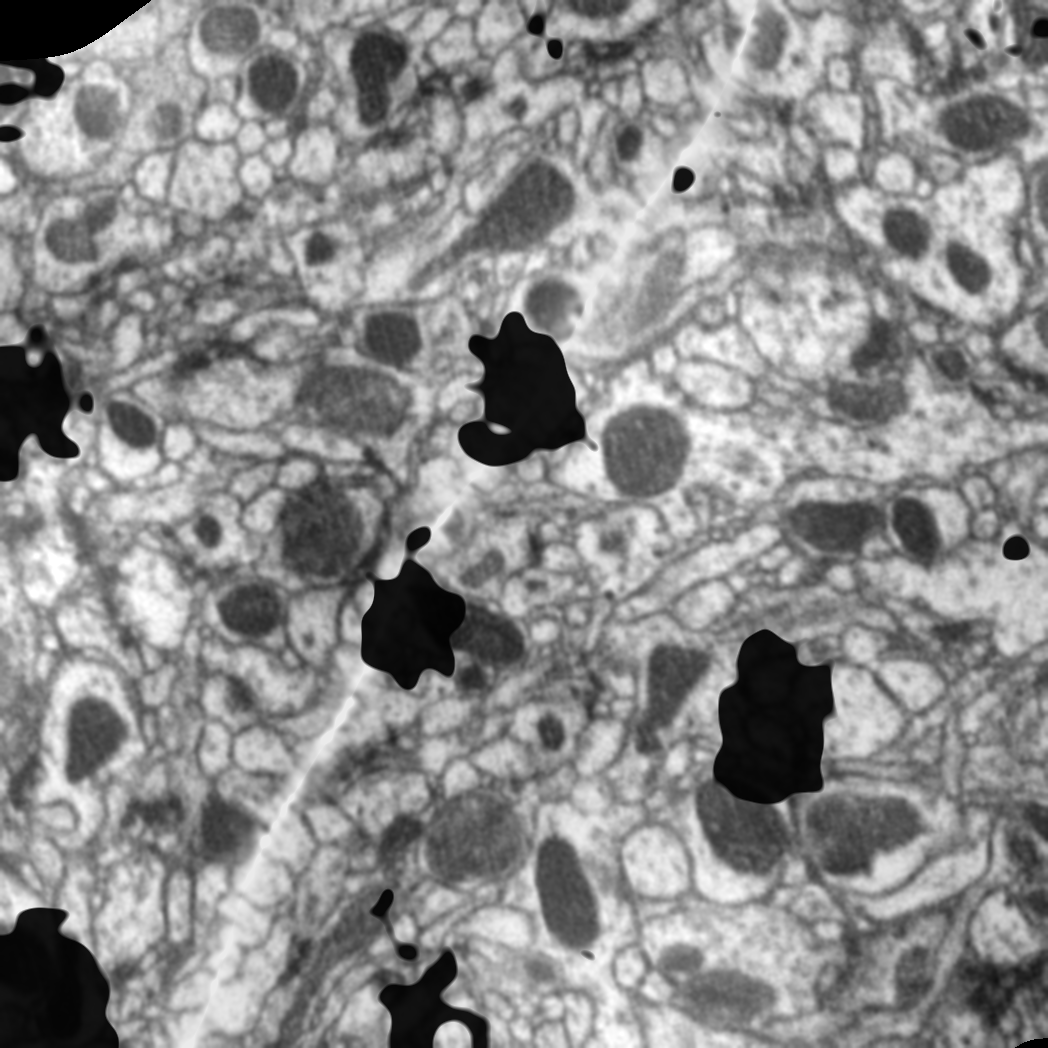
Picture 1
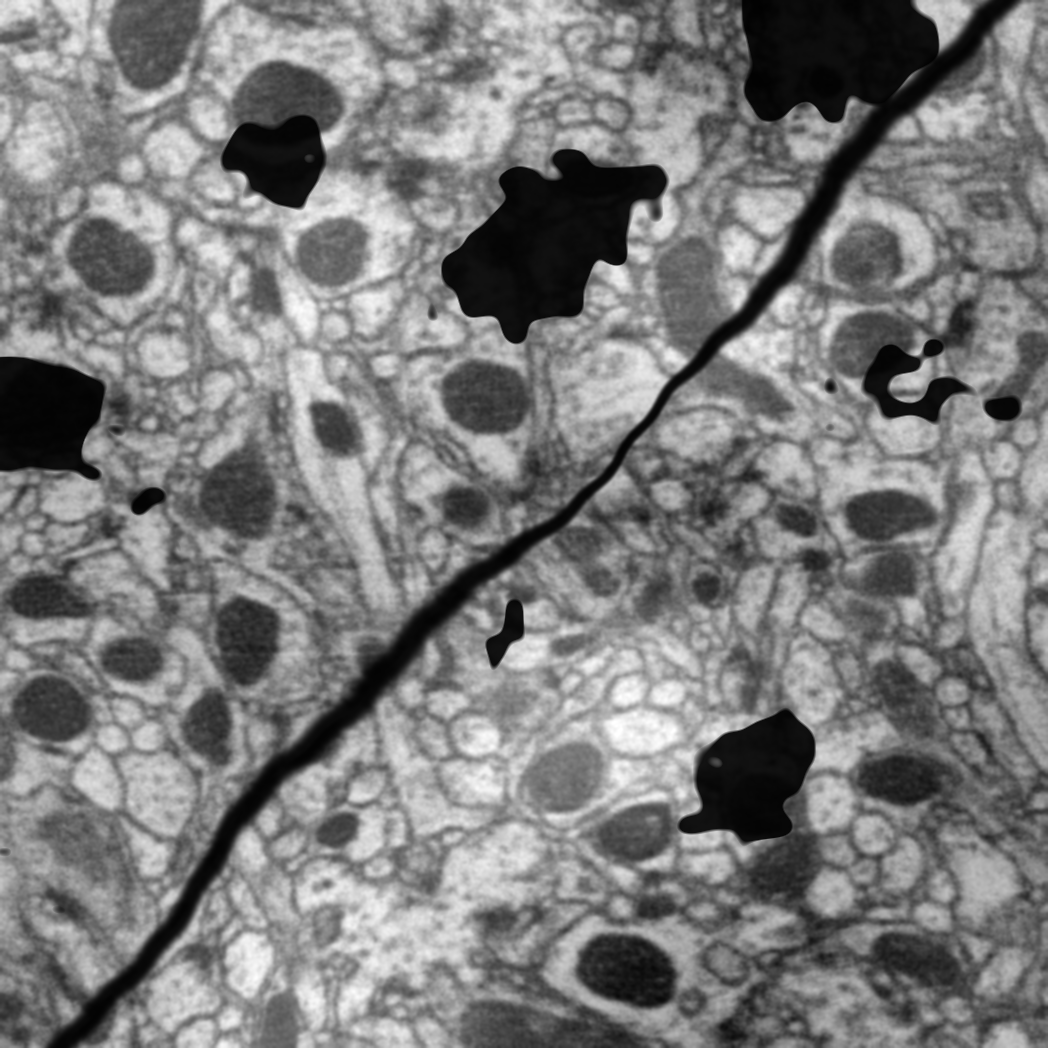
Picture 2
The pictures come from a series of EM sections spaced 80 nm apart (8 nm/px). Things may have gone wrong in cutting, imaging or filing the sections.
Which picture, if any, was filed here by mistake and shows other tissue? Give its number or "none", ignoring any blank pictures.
none

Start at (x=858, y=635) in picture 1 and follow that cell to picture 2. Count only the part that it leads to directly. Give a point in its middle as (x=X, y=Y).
(x=739, y=248)

